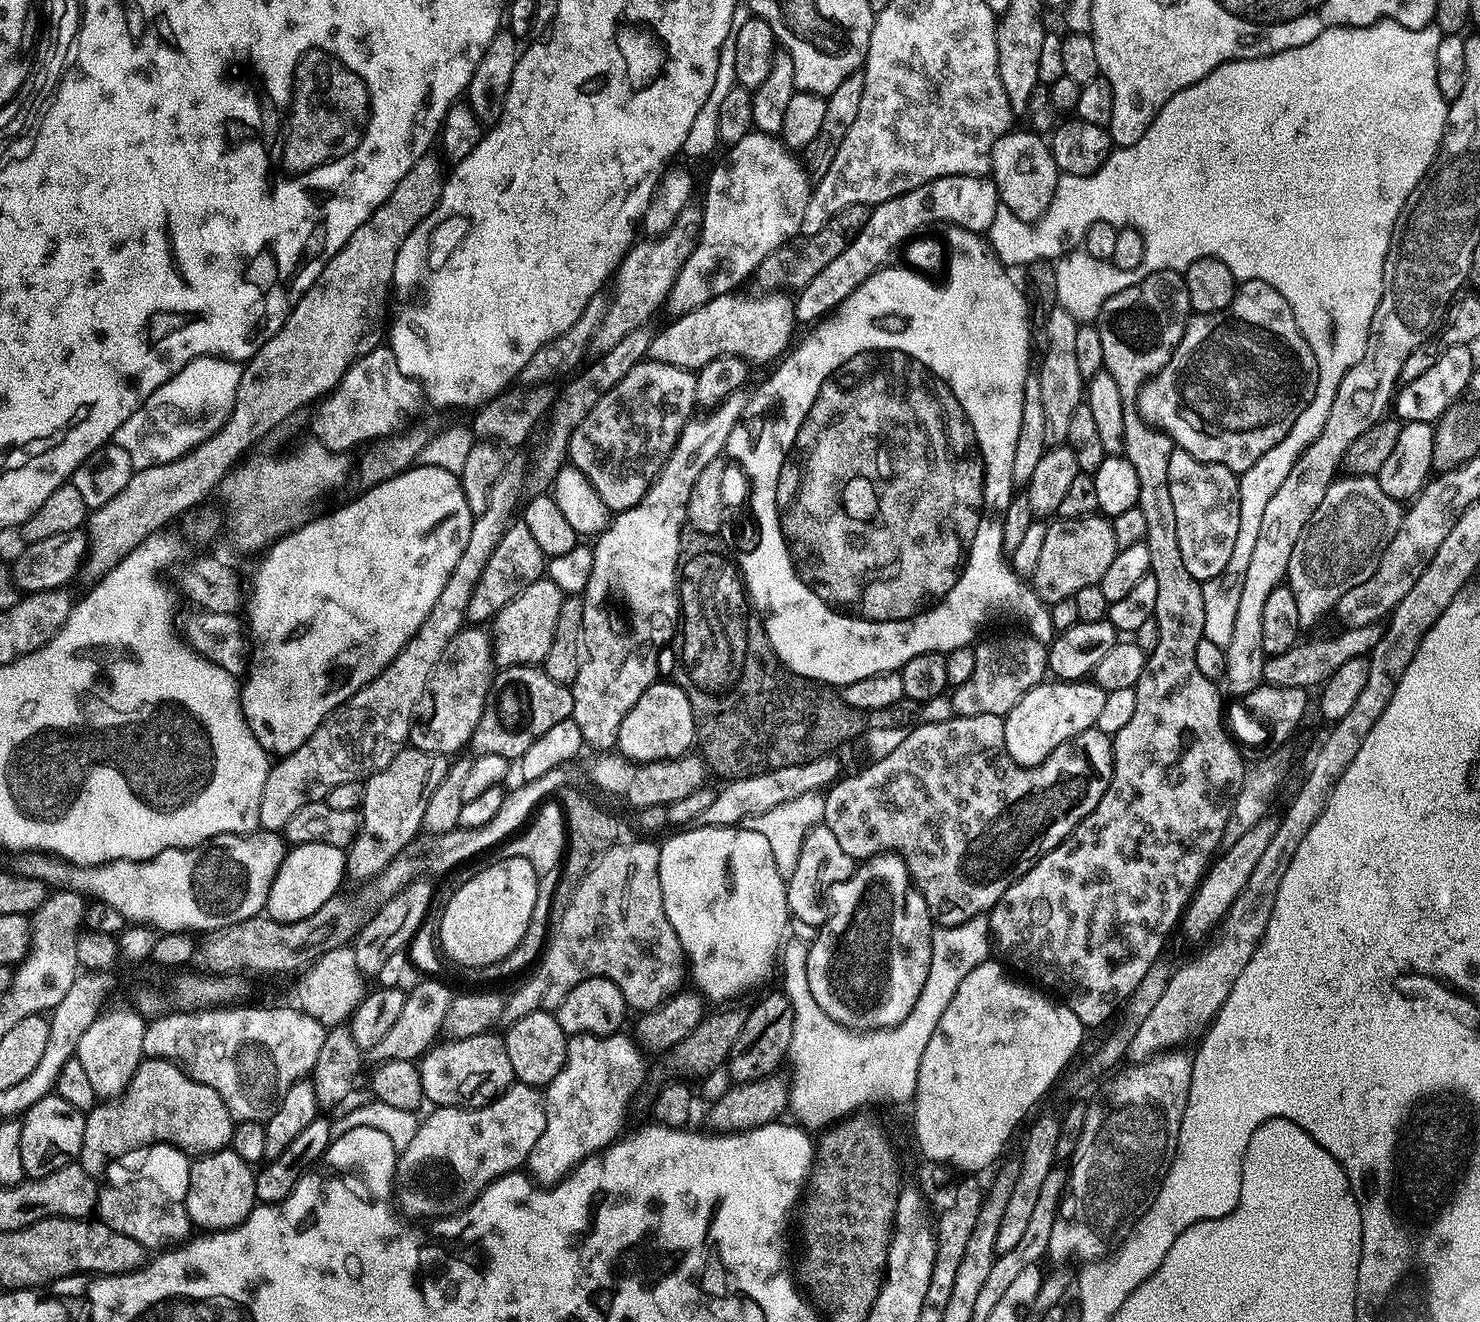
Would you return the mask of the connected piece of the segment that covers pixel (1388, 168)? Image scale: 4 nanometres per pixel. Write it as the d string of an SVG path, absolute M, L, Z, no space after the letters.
M1385 18L1385 19L1382 19L1382 20L1378 20L1378 21L1376 21L1376 23L1375 23L1375 24L1371 24L1371 25L1370 25L1370 26L1366 26L1366 27L1365 27L1365 28L1349 28L1349 27L1347 27L1347 26L1341 26L1341 27L1338 27L1338 28L1327 28L1327 30L1325 30L1325 32L1323 32L1323 33L1322 33L1322 34L1318 34L1318 38L1314 38L1314 39L1313 39L1313 40L1311 40L1311 41L1310 41L1310 42L1306 42L1306 43L1305 43L1305 44L1303 44L1303 45L1302 45L1302 46L1298 46L1298 47L1297 47L1297 48L1291 48L1291 49L1290 49L1290 50L1286 50L1286 51L1285 51L1285 52L1279 52L1279 53L1278 53L1278 54L1274 54L1274 55L1273 55L1273 56L1263 56L1263 57L1262 57L1262 58L1254 58L1254 59L1253 59L1253 60L1228 60L1228 61L1227 61L1227 62L1226 62L1226 63L1225 63L1225 64L1219 64L1219 65L1218 65L1218 66L1217 66L1217 68L1215 68L1215 70L1214 70L1214 71L1212 71L1212 72L1211 72L1211 73L1210 73L1210 74L1206 74L1206 75L1205 75L1205 76L1204 76L1204 77L1203 77L1203 78L1201 78L1201 79L1200 79L1200 80L1199 80L1199 81L1198 81L1198 82L1194 82L1194 83L1193 83L1193 84L1191 84L1191 85L1190 85L1190 86L1186 86L1186 87L1185 87L1185 88L1184 88L1184 89L1182 89L1182 91L1180 91L1180 92L1179 92L1179 93L1178 93L1178 94L1174 94L1174 98L1170 98L1170 102L1166 102L1166 106L1162 106L1162 108L1161 108L1161 109L1160 109L1160 110L1158 110L1158 112L1157 112L1157 114L1156 114L1156 117L1154 117L1154 118L1153 118L1153 119L1152 119L1152 121L1151 121L1151 122L1150 122L1150 126L1149 126L1149 127L1148 127L1148 129L1147 129L1147 130L1146 130L1146 134L1142 134L1142 138L1138 138L1138 142L1134 142L1134 143L1133 143L1133 144L1131 144L1131 145L1130 145L1130 146L1126 146L1126 147L1125 147L1125 148L1121 148L1121 147L1117 147L1117 148L1116 148L1116 149L1115 149L1115 150L1113 150L1113 151L1112 151L1112 153L1111 153L1111 154L1109 154L1109 155L1108 155L1108 161L1107 161L1107 162L1106 162L1106 163L1104 163L1104 164L1103 164L1103 165L1102 165L1102 166L1101 166L1101 168L1099 168L1099 169L1098 169L1098 170L1097 170L1097 172L1095 172L1095 173L1094 173L1094 174L1090 174L1090 175L1089 175L1089 176L1065 176L1065 175L1061 175L1061 178L1060 178L1060 181L1059 181L1059 182L1058 182L1058 186L1057 186L1057 187L1056 187L1056 189L1055 189L1055 190L1054 190L1054 198L1053 198L1053 199L1052 199L1052 201L1051 201L1051 202L1050 202L1050 206L1049 206L1049 207L1048 207L1048 208L1047 208L1047 209L1046 209L1046 211L1044 211L1044 214L1043 214L1043 216L1041 216L1041 217L1040 217L1040 219L1039 219L1039 220L1037 220L1037 221L1035 221L1035 223L1033 223L1033 224L1031 224L1031 223L1029 223L1029 221L1026 221L1026 220L1019 220L1019 218L1017 218L1017 216L1016 216L1016 215L1014 215L1014 213L1012 213L1012 212L1010 212L1010 211L1009 211L1009 210L1000 210L1000 211L997 211L997 213L996 213L996 220L995 220L995 221L994 221L994 223L993 223L993 224L992 224L992 225L990 225L990 226L989 226L989 227L988 227L988 231L987 231L987 233L986 233L986 239L987 239L987 241L988 241L988 243L989 243L989 244L991 244L991 245L993 245L993 246L994 246L994 247L995 247L995 250L996 250L996 256L997 256L997 257L998 257L998 258L999 258L999 259L1000 259L1000 261L1002 261L1002 262L1003 262L1003 263L1004 263L1004 265L1005 265L1005 266L1013 266L1013 265L1012 265L1012 264L1016 264L1016 263L1018 263L1018 262L1019 262L1019 260L1020 260L1020 256L1026 256L1026 257L1025 257L1025 258L1048 258L1048 257L1051 257L1051 256L1052 256L1052 254L1051 254L1051 252L1056 252L1056 253L1055 253L1055 254L1060 254L1060 253L1063 253L1063 252L1064 252L1064 251L1065 251L1065 250L1068 250L1068 249L1071 249L1071 248L1072 248L1072 247L1073 247L1073 246L1076 246L1076 245L1079 245L1079 244L1080 244L1080 243L1081 243L1081 241L1083 241L1083 239L1084 239L1084 235L1085 235L1085 234L1086 234L1086 232L1087 232L1087 228L1088 228L1088 227L1089 227L1089 226L1090 226L1090 224L1091 224L1091 223L1094 223L1094 222L1098 222L1098 221L1099 221L1099 220L1101 220L1101 221L1102 221L1102 222L1110 222L1110 223L1112 223L1112 224L1115 224L1115 225L1117 225L1117 226L1127 226L1127 227L1129 227L1129 228L1137 228L1137 230L1138 230L1138 231L1140 231L1140 232L1141 232L1141 234L1142 234L1142 235L1143 235L1143 236L1144 236L1144 237L1145 237L1145 238L1147 238L1147 239L1148 239L1148 241L1149 241L1149 242L1150 242L1150 262L1149 262L1149 263L1148 263L1148 265L1147 265L1147 267L1148 267L1148 268L1149 268L1149 269L1152 269L1152 270L1159 270L1159 269L1161 269L1161 268L1170 268L1170 269L1173 269L1173 270L1183 270L1183 269L1185 269L1185 268L1187 268L1187 267L1188 267L1188 265L1189 265L1189 263L1190 263L1190 262L1191 262L1191 261L1193 261L1193 260L1197 260L1197 259L1198 259L1198 258L1206 258L1206 257L1207 257L1207 256L1213 256L1213 257L1214 257L1214 258L1218 258L1218 259L1219 259L1219 260L1221 260L1221 261L1222 261L1222 262L1226 262L1226 266L1230 266L1230 274L1234 274L1234 275L1235 275L1235 276L1236 276L1236 279L1237 279L1237 281L1240 281L1240 282L1243 282L1243 281L1245 281L1245 280L1261 280L1261 281L1262 281L1262 282L1266 282L1266 286L1274 286L1274 290L1278 290L1278 294L1282 294L1282 298L1286 298L1286 302L1287 302L1287 303L1288 303L1288 305L1289 305L1289 306L1290 306L1290 310L1291 310L1291 311L1292 311L1292 313L1293 313L1293 314L1294 314L1294 322L1298 322L1298 330L1299 330L1299 331L1300 331L1300 333L1301 333L1301 334L1302 334L1302 338L1306 338L1306 342L1307 342L1307 343L1308 343L1308 345L1309 345L1309 346L1310 346L1310 350L1314 350L1314 354L1315 354L1315 355L1316 355L1316 365L1317 365L1317 366L1318 366L1318 382L1317 382L1317 383L1316 383L1316 389L1315 389L1315 390L1314 390L1314 398L1313 398L1313 399L1312 399L1312 400L1311 400L1311 401L1310 401L1310 403L1308 403L1308 404L1307 404L1307 405L1306 405L1306 406L1305 406L1305 407L1304 407L1304 409L1303 409L1303 410L1302 410L1302 414L1298 414L1298 419L1296 419L1296 420L1295 420L1295 421L1294 421L1294 426L1290 426L1290 434L1286 434L1286 438L1282 438L1282 442L1278 442L1278 446L1270 446L1270 450L1266 450L1266 454L1262 454L1262 458L1258 458L1258 462L1254 462L1254 466L1250 466L1250 467L1249 467L1249 468L1247 468L1247 470L1245 470L1245 471L1244 471L1244 472L1242 472L1242 473L1239 473L1239 476L1238 476L1238 479L1239 479L1239 482L1240 482L1240 513L1239 513L1239 514L1238 514L1238 538L1234 538L1234 550L1233 550L1233 551L1232 551L1232 552L1231 552L1231 554L1230 554L1230 562L1226 562L1226 570L1222 570L1222 574L1218 574L1218 575L1217 575L1217 576L1215 576L1215 577L1214 577L1214 578L1210 578L1210 579L1209 579L1209 580L1205 580L1205 581L1203 581L1203 584L1202 584L1202 606L1203 606L1203 608L1205 608L1205 610L1206 610L1206 622L1205 622L1205 623L1204 623L1204 639L1206 639L1206 640L1209 640L1209 641L1210 641L1210 642L1215 642L1215 643L1216 643L1216 645L1217 645L1217 646L1222 646L1222 647L1223 647L1223 648L1225 648L1225 650L1227 650L1227 649L1228 649L1228 647L1229 647L1229 646L1230 646L1230 638L1231 638L1231 637L1232 637L1232 636L1233 636L1233 635L1234 635L1234 617L1235 617L1235 616L1236 616L1236 615L1238 615L1238 601L1239 601L1239 599L1240 599L1240 596L1241 596L1241 595L1242 595L1242 582L1246 582L1246 566L1250 566L1250 553L1252 553L1252 551L1254 551L1254 541L1255 541L1255 540L1257 540L1257 538L1258 538L1258 529L1260 529L1260 528L1261 528L1261 527L1262 527L1262 514L1263 514L1263 512L1265 512L1265 511L1266 511L1266 506L1267 506L1267 505L1268 505L1268 504L1269 504L1269 503L1270 503L1270 498L1274 498L1274 493L1276 493L1276 491L1278 491L1278 486L1282 486L1282 482L1283 482L1283 481L1284 481L1284 480L1285 480L1285 478L1286 478L1286 477L1287 477L1287 476L1289 476L1289 474L1290 474L1290 470L1291 470L1291 468L1292 468L1292 467L1293 467L1293 466L1294 466L1294 462L1298 462L1298 458L1299 458L1299 457L1300 457L1300 455L1301 455L1301 454L1302 454L1302 453L1304 453L1304 451L1305 451L1305 450L1306 450L1306 446L1310 446L1310 442L1314 442L1314 438L1318 438L1318 434L1322 434L1322 426L1326 426L1326 418L1330 418L1330 406L1334 406L1334 394L1338 394L1338 386L1339 386L1339 385L1340 385L1340 383L1341 383L1341 382L1342 382L1342 378L1346 378L1346 374L1347 374L1347 373L1348 373L1348 372L1349 372L1349 370L1350 370L1350 369L1352 369L1352 367L1353 367L1353 366L1354 366L1354 365L1356 365L1356 364L1357 364L1357 362L1359 362L1359 361L1360 361L1360 359L1361 359L1361 358L1362 358L1362 354L1366 354L1366 346L1367 346L1367 345L1368 345L1368 335L1369 335L1369 334L1370 334L1370 322L1371 322L1371 321L1372 321L1372 319L1373 319L1373 318L1374 318L1374 310L1375 310L1375 309L1376 309L1376 307L1377 307L1377 306L1378 306L1378 302L1379 302L1379 301L1380 301L1380 299L1381 299L1381 298L1382 298L1382 294L1383 294L1383 293L1384 293L1384 263L1385 263L1385 262L1386 262L1386 258L1387 258L1387 257L1388 257L1388 247L1389 247L1389 246L1390 246L1390 238L1391 238L1391 237L1392 237L1392 231L1393 231L1393 230L1394 230L1394 226L1395 226L1395 225L1396 225L1396 223L1397 223L1397 222L1398 222L1398 214L1399 214L1399 213L1400 213L1400 211L1401 211L1401 210L1402 210L1402 206L1403 206L1403 205L1404 205L1404 203L1405 203L1405 202L1406 202L1406 198L1410 198L1410 194L1411 194L1411 193L1412 193L1412 191L1413 191L1413 190L1414 190L1414 186L1418 186L1418 182L1419 182L1419 181L1420 181L1420 179L1421 179L1421 178L1422 178L1422 177L1423 177L1423 176L1425 176L1425 174L1426 174L1426 173L1428 173L1428 170L1429 170L1429 168L1431 168L1431 167L1432 167L1432 164L1433 164L1433 162L1435 162L1435 161L1436 161L1436 154L1437 154L1437 152L1439 152L1439 151L1440 151L1440 143L1441 143L1441 142L1442 142L1442 138L1443 138L1443 137L1444 137L1444 129L1445 129L1445 128L1447 128L1447 126L1448 126L1448 106L1449 106L1449 101L1447 101L1447 100L1444 100L1444 99L1443 99L1443 98L1442 98L1442 90L1438 90L1438 70L1437 70L1437 69L1436 69L1436 59L1437 59L1437 58L1438 58L1438 42L1439 42L1439 41L1440 41L1440 37L1441 37L1441 35L1442 35L1442 33L1441 33L1441 31L1440 31L1440 29L1439 29L1439 28L1437 28L1437 27L1435 27L1435 26L1429 26L1429 27L1427 27L1427 28L1419 28L1419 29L1418 29L1418 30L1410 30L1410 29L1409 29L1409 28L1407 28L1407 27L1406 27L1406 26L1402 26L1402 25L1401 25L1401 24L1399 24L1399 22L1397 22L1397 21L1396 21L1396 20L1389 20L1389 19L1387 19L1387 18Z

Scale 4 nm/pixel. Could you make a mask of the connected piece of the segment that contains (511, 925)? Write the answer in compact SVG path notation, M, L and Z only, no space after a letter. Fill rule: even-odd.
M505 855L504 860L496 860L476 872L452 897L438 919L438 944L456 964L464 968L488 968L491 964L507 961L509 954L522 942L534 914L534 902L540 897L541 877L536 875L534 866L521 856Z

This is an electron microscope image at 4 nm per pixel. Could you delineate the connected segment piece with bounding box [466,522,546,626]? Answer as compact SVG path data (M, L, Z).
M523 522L509 523L498 546L494 546L494 554L486 562L480 575L480 581L470 594L470 602L466 606L466 620L472 626L484 626L506 607L526 586L538 582L546 572L546 557L538 550L538 542L531 536L530 530Z

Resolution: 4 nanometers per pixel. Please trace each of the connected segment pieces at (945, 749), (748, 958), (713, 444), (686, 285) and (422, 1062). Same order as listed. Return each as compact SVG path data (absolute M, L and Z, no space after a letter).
M978 714L977 716L951 715L948 720L930 722L929 724L917 723L911 729L909 737L896 747L891 753L881 760L868 764L861 772L853 776L837 779L827 789L825 800L825 814L823 824L828 827L830 834L838 838L838 846L850 854L850 858L863 862L872 856L885 852L901 857L908 866L908 873L912 875L912 882L922 894L928 911L932 913L933 921L942 928L954 928L975 916L982 916L992 911L992 907L1006 894L1006 890L1022 879L1028 871L1036 865L1037 860L1050 850L1054 850L1066 839L1072 831L1098 806L1102 794L1106 794L1108 784L1112 780L1112 737L1107 736L1102 730L1091 728L1078 734L1073 740L1062 742L1058 750L1054 750L1040 764L1032 768L1024 768L1015 764L1006 750L1004 741L1004 717L998 714Z
M697 826L687 827L678 836L672 836L668 841L660 844L660 885L662 886L662 906L666 910L666 918L670 918L670 926L678 934L678 942L682 942L687 963L690 965L690 976L696 979L695 987L705 1001L711 1000L732 1000L751 988L756 988L772 972L772 963L777 963L778 953L786 939L784 931L788 928L790 913L788 910L788 886L782 874L779 873L775 864L774 851L770 843L762 834L755 833L743 826L735 827L709 827Z
M743 391L731 392L701 420L689 420L642 502L615 513L608 527L595 537L594 570L590 570L590 582L582 594L584 657L576 681L570 685L574 698L572 720L582 730L589 749L615 749L622 718L645 690L657 683L660 647L675 632L677 635L682 620L678 565L682 560L680 533L688 519L690 490L694 490L698 474L710 462L721 459L745 403Z
M753 130L746 134L746 138L742 138L742 142L731 145L727 149L728 152L724 156L725 164L720 164L712 173L708 176L708 189L704 192L704 204L702 203L702 211L704 217L700 223L700 239L696 242L696 248L690 254L690 258L686 258L686 262L682 266L682 270L678 274L678 278L672 283L672 289L668 292L668 298L666 301L666 312L669 312L669 317L675 318L677 316L685 316L690 314L694 310L698 310L706 302L710 302L714 298L719 296L727 296L735 293L736 288L744 279L751 277L755 273L756 268L763 262L767 256L774 250L785 247L795 236L801 235L800 227L802 226L802 214L806 214L806 206L808 205L808 199L812 196L813 185L810 183L810 177L801 161L796 160L793 153L786 147L784 141L777 138L775 135L767 136L764 132L759 130Z
M486 1031L474 1038L449 1039L444 1042L448 1044L440 1042L429 1048L418 1061L425 1101L431 1102L433 1100L433 1105L436 1106L454 1106L454 1096L458 1092L458 1084L462 1080L466 1080L468 1070L470 1072L482 1072L482 1074L494 1070L494 1076L496 1076L496 1080L494 1080L494 1095L496 1097L502 1095L514 1083L514 1077L510 1066L510 1057L506 1054L503 1035L492 1035L496 1034Z

